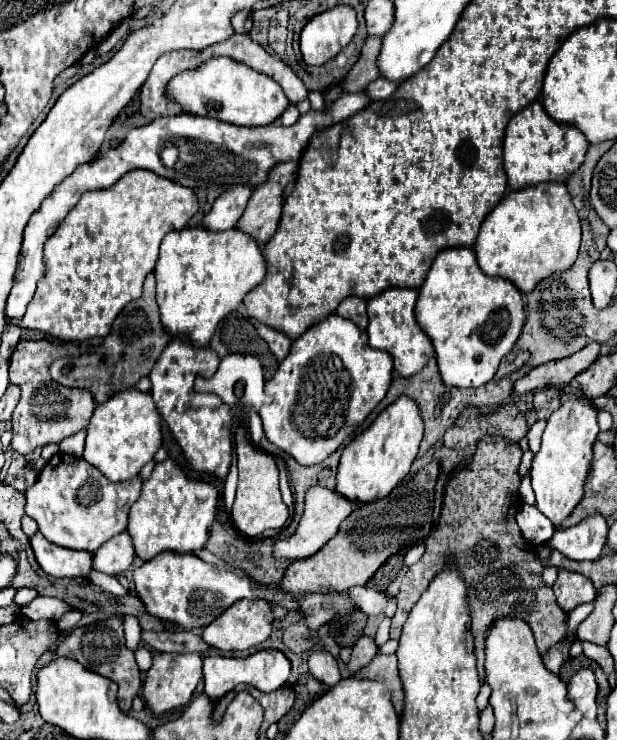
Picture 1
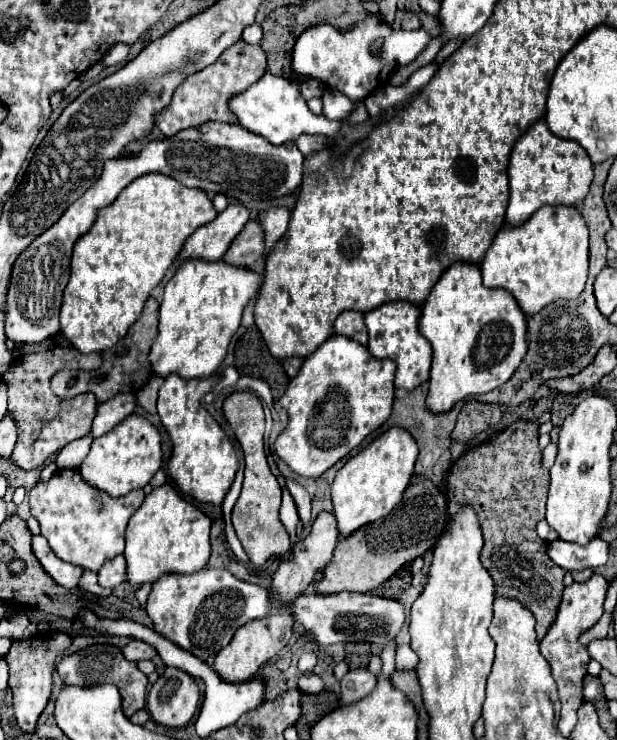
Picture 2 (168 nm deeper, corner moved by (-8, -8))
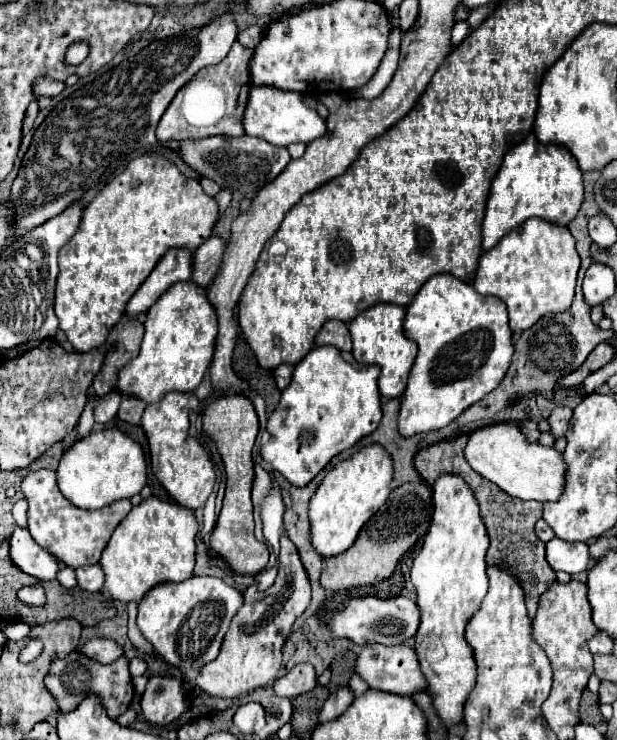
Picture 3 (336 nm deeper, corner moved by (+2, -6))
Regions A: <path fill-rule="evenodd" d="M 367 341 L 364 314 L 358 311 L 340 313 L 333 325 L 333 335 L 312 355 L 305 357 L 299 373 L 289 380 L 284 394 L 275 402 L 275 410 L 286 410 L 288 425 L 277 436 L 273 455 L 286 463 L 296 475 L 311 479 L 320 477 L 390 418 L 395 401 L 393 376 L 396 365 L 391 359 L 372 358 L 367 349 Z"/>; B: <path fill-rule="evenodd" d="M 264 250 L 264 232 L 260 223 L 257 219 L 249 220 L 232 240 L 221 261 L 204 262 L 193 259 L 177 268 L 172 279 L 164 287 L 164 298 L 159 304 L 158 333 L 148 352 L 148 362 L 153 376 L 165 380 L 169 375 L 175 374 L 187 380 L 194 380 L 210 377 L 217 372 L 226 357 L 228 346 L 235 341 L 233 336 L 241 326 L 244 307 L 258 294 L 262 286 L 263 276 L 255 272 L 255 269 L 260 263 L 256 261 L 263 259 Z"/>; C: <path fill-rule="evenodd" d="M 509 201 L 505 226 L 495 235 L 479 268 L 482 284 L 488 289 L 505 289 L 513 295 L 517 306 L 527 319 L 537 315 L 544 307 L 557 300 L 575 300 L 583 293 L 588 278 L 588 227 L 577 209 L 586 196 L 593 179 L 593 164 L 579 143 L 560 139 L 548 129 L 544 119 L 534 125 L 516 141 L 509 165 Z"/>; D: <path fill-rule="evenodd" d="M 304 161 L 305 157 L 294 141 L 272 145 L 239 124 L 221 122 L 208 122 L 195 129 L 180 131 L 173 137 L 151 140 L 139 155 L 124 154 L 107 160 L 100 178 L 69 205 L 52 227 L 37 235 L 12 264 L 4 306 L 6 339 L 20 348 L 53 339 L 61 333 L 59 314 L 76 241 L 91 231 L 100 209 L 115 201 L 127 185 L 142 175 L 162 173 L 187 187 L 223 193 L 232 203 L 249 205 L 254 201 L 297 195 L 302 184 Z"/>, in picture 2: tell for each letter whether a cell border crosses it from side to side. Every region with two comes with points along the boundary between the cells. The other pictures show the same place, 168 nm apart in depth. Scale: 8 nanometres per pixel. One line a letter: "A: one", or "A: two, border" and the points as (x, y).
A: two, border (333, 334), (343, 334), (366, 346)
B: two, border (221, 261), (238, 266), (254, 270)
C: two, border (576, 207), (543, 205), (521, 224), (505, 226)
D: one

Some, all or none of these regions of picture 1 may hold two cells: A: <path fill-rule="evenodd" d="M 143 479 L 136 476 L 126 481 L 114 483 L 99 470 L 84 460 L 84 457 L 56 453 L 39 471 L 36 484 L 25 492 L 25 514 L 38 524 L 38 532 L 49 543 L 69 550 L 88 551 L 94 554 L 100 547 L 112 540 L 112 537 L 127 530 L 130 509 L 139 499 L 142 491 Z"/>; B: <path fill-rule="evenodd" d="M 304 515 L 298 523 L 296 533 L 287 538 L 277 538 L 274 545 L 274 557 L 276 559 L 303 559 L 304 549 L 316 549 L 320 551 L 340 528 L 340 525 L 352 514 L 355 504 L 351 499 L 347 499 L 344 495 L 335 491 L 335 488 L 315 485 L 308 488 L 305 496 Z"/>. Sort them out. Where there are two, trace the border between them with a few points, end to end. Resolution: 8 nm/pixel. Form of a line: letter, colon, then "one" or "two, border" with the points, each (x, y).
A: one
B: one

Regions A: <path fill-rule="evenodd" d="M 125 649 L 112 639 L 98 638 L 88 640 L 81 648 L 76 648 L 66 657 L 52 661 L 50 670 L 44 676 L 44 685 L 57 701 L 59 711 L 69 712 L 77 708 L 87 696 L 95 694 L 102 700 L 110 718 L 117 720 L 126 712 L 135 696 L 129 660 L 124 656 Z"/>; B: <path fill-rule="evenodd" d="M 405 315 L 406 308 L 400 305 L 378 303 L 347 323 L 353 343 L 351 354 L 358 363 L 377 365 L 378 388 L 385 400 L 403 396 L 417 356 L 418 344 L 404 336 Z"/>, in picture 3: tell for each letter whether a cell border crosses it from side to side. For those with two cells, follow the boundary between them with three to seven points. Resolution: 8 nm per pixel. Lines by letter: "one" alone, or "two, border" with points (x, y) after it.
A: two, border (79, 648), (81, 652), (102, 663), (108, 663), (123, 656)
B: one

